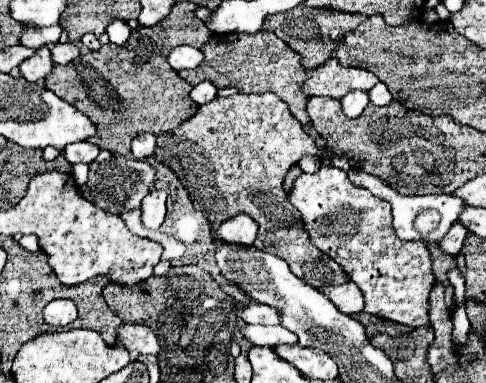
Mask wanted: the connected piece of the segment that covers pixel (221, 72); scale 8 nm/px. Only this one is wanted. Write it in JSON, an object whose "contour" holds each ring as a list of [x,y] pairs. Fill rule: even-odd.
{"contour":[[[261,30],[261,32],[255,32],[255,34],[213,36],[201,48],[201,52],[203,52],[203,64],[199,64],[199,68],[179,72],[181,78],[189,80],[193,86],[197,86],[203,80],[213,82],[217,88],[235,86],[235,88],[239,88],[241,94],[273,92],[275,96],[279,96],[279,100],[283,100],[289,106],[291,114],[303,124],[303,130],[307,134],[311,134],[311,138],[319,146],[325,146],[325,140],[315,132],[315,128],[311,126],[311,120],[305,112],[307,96],[303,96],[301,84],[305,82],[307,72],[299,64],[299,56],[295,52],[291,52],[291,48],[287,48],[287,44],[283,40],[279,40],[273,32]]]}

